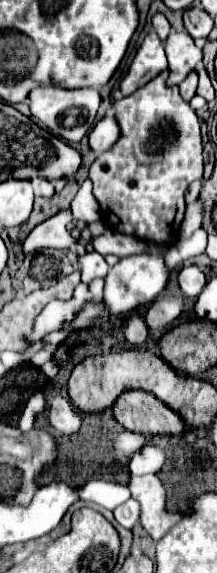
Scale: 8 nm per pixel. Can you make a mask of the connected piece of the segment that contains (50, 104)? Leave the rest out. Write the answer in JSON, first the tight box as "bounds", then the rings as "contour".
{"bounds":[30,86,100,142],"contour":[[[40,86],[30,94],[30,112],[36,120],[40,120],[52,134],[68,140],[80,142],[92,128],[96,110],[100,106],[100,94],[96,88],[80,88],[80,90],[60,90],[56,86]]]}

